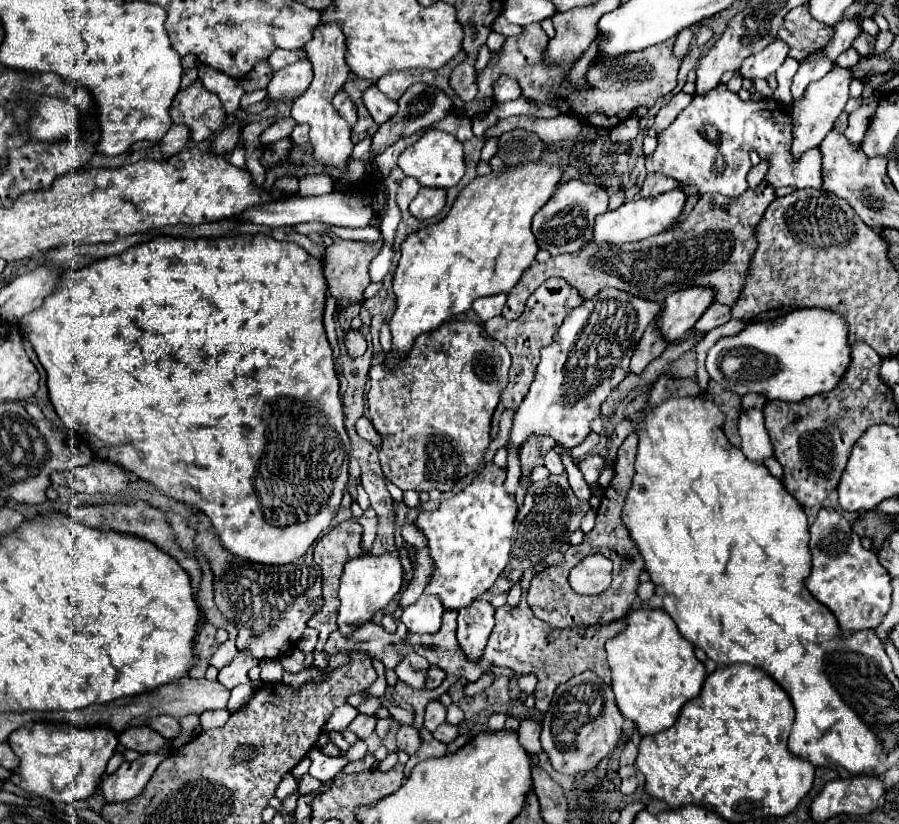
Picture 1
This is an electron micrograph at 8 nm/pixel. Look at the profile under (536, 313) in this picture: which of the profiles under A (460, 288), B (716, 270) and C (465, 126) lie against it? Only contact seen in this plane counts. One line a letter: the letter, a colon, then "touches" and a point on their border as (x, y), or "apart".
A: apart
B: touches (537, 288)
C: apart

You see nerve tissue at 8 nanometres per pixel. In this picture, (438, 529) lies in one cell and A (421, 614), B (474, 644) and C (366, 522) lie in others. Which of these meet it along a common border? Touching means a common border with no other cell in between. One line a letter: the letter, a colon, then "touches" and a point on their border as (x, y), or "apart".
A: touches (438, 598)
B: touches (468, 605)
C: apart

